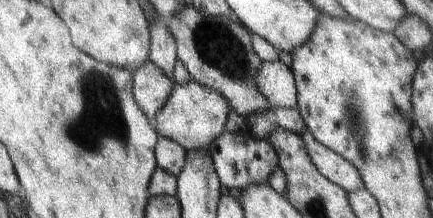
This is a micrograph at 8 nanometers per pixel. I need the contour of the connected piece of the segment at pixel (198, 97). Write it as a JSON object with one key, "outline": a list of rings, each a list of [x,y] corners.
{"outline":[[[191,80],[184,85],[174,84],[164,106],[156,113],[155,131],[167,139],[172,139],[186,152],[192,149],[208,148],[225,132],[225,124],[231,108],[225,98]]]}

